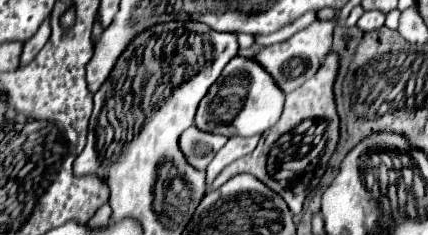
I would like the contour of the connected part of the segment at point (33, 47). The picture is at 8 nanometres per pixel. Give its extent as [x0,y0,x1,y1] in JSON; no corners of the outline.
[21,19,51,67]

